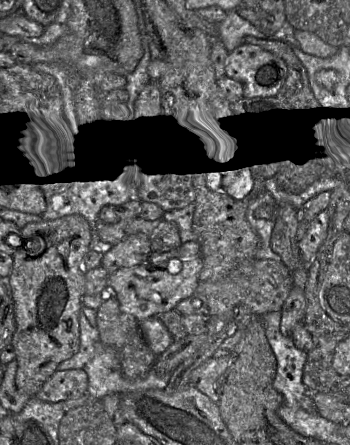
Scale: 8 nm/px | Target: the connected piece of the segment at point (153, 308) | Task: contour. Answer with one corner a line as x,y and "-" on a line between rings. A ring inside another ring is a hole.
200,259
141,263
130,268
121,268
107,276
107,294
116,299
120,311
140,322
171,310
178,302
190,297
198,283
201,271

